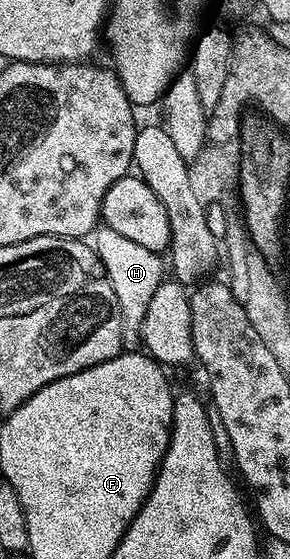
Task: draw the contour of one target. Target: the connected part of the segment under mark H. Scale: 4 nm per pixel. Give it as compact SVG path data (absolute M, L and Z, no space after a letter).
M104 225L96 228L91 243L101 258L105 275L111 289L115 289L115 297L119 301L121 320L125 326L121 334L121 346L126 352L136 352L142 346L141 326L143 317L147 317L147 305L151 305L151 297L155 297L155 289L159 289L163 281L164 275L161 274L166 274L166 264L158 252L143 249L143 245L135 245L135 241L122 237L120 233L115 233L115 229Z

